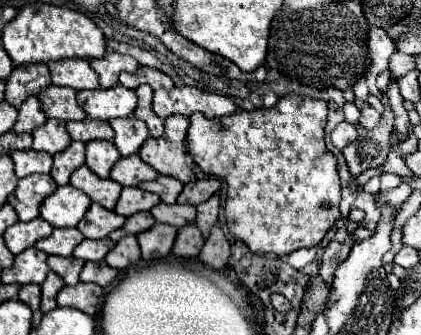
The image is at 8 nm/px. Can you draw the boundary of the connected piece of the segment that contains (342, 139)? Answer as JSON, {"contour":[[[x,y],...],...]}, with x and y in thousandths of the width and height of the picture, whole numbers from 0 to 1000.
{"contour":[[[812,361],[812,367],[784,397],[784,415],[789,415],[793,439],[803,439],[803,445],[812,451],[822,433],[831,433],[831,427],[846,421],[846,379],[831,373],[831,367],[822,367],[822,361]]]}

